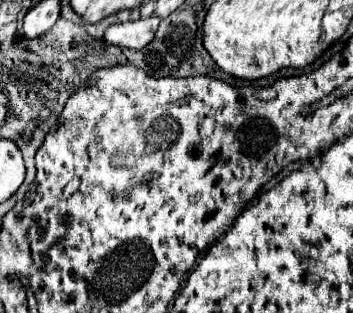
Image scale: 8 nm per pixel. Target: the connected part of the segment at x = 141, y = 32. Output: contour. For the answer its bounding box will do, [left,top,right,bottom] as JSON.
[104,17,158,49]

